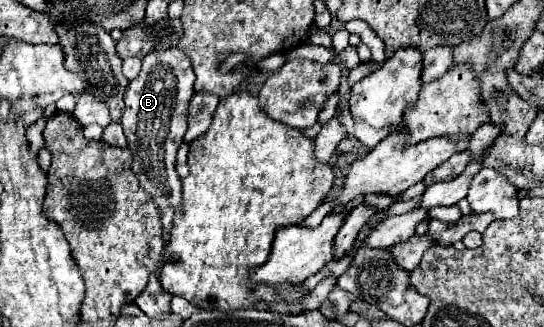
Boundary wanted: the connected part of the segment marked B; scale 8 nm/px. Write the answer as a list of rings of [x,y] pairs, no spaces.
[[[169,48],[163,52],[151,52],[143,58],[141,72],[129,82],[125,90],[125,112],[121,124],[133,152],[133,172],[139,178],[145,192],[149,192],[161,212],[163,238],[169,240],[173,226],[173,212],[181,204],[181,178],[175,170],[175,156],[187,132],[187,110],[195,84],[195,72],[191,60],[179,50]]]

